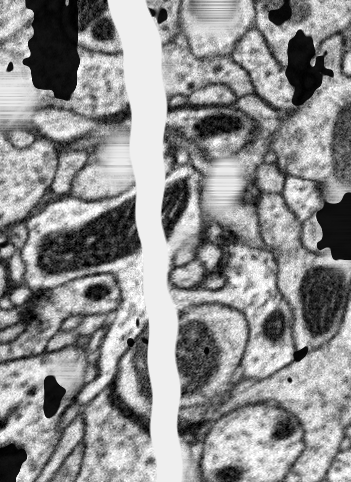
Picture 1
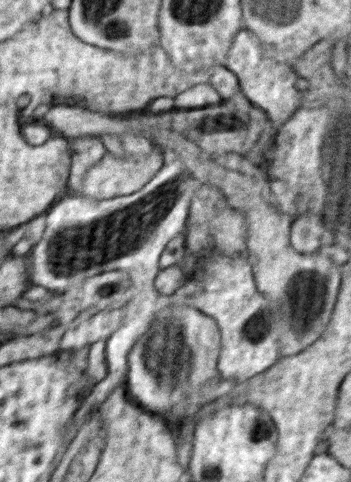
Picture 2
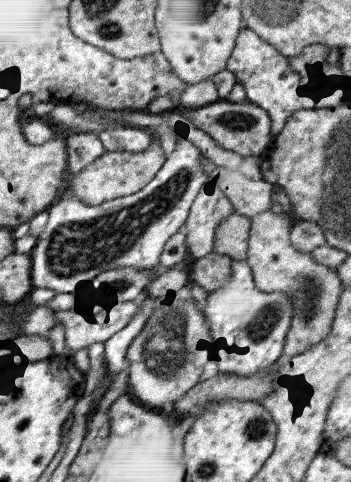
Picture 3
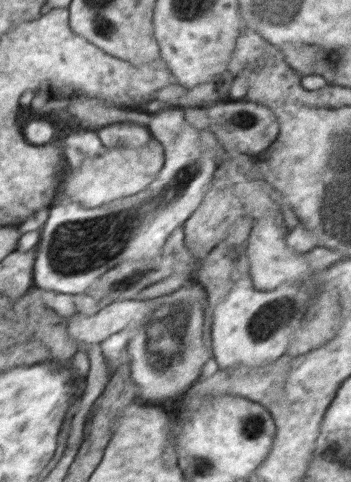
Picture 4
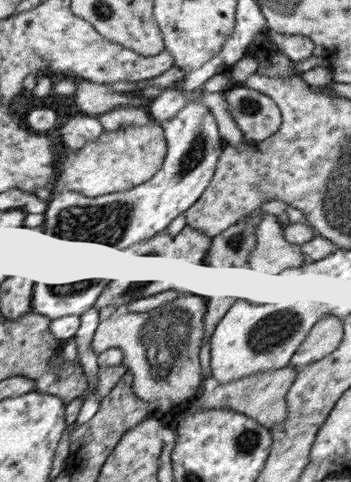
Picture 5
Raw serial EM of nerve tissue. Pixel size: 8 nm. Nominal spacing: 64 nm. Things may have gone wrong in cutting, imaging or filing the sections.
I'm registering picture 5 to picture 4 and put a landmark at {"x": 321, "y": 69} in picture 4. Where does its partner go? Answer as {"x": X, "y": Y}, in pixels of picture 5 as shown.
{"x": 322, "y": 64}

